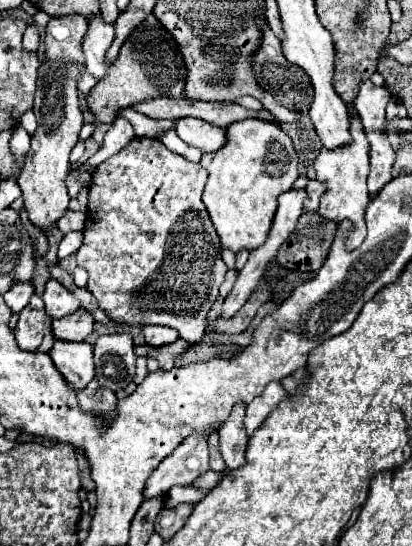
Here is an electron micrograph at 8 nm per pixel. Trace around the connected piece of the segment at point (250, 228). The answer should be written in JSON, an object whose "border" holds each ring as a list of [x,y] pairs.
{"border":[[[242,120],[226,128],[230,142],[218,154],[204,154],[200,164],[208,170],[208,182],[202,202],[220,236],[220,246],[238,254],[240,250],[254,250],[268,238],[278,196],[292,188],[298,178],[298,154],[290,136],[270,122]]]}

